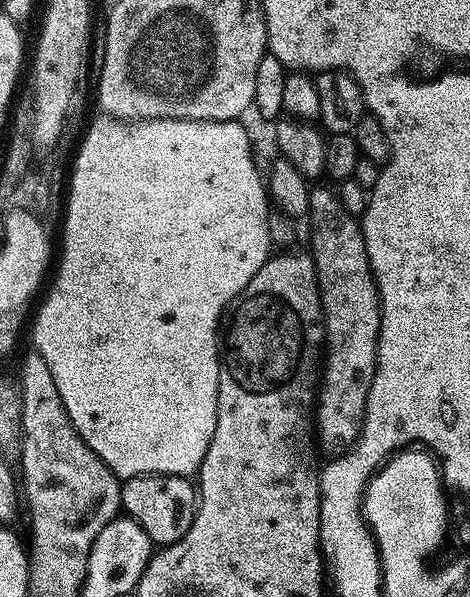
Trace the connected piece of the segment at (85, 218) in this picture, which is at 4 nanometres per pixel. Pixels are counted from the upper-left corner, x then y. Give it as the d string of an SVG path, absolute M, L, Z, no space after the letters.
M101 119L86 133L86 138L82 141L82 146L78 149L78 154L74 157L74 170L70 173L70 194L66 197L66 226L62 229L62 262L58 265L58 274L54 277L54 282L50 285L50 290L46 293L46 298L42 301L42 306L38 309L38 318L34 321L34 343L33 348L43 357L48 368L52 371L52 377L56 381L56 388L63 400L68 419L71 420L72 427L79 433L80 439L87 444L87 447L96 453L104 463L115 473L119 479L127 477L139 477L145 473L167 473L173 477L190 477L197 474L198 468L202 465L204 455L208 451L208 443L212 443L212 435L216 431L216 403L218 402L218 355L220 352L220 322L222 314L226 311L226 306L233 301L235 295L264 267L266 258L271 256L272 246L268 235L268 219L272 212L271 206L266 206L268 199L268 189L262 186L262 177L258 174L259 162L254 159L254 150L250 140L250 134L244 128L241 129L238 123L227 123L224 121L177 121L176 119L160 119L159 121L116 121L113 119Z

